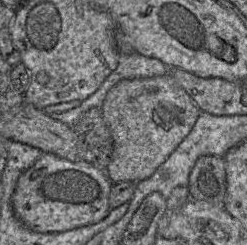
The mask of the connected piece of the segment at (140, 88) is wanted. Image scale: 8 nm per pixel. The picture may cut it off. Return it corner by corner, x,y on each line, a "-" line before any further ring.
170,73
151,78
119,81
107,92
101,110
113,140
111,160
104,170
112,183
139,182
152,176
190,133
201,112

